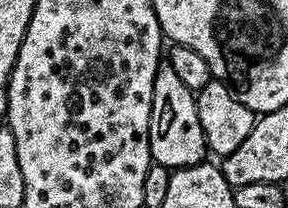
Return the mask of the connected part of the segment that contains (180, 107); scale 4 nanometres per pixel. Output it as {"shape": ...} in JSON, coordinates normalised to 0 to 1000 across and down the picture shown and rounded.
{"shape":[[[587,288],[549,303],[542,404],[528,404],[528,558],[514,596],[521,774],[594,822],[674,798],[719,755],[708,615],[694,615],[694,538],[677,438],[653,428],[611,365]]]}

